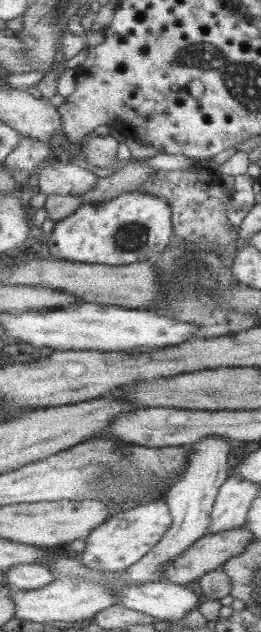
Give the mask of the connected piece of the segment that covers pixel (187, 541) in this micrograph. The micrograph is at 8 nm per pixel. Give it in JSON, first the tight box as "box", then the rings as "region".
{"box":[124,435,235,585],"region":[[[211,435],[192,446],[192,456],[186,472],[172,484],[173,487],[167,495],[167,503],[174,517],[173,527],[144,560],[124,571],[131,583],[140,585],[149,581],[166,581],[165,567],[177,557],[184,555],[188,549],[202,540],[202,537],[210,534],[214,508],[222,487],[230,477],[230,453],[235,442],[223,435]]]}

